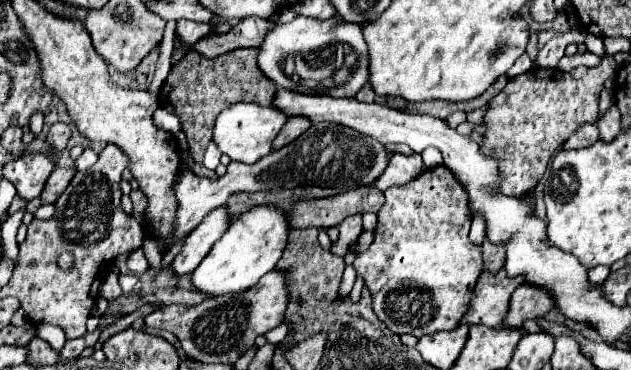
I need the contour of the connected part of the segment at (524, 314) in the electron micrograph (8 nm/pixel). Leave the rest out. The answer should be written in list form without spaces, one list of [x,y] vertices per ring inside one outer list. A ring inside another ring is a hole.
[[[523,282],[511,296],[509,316],[505,318],[507,326],[521,326],[525,318],[545,316],[553,308],[553,296],[545,286],[535,286]]]

